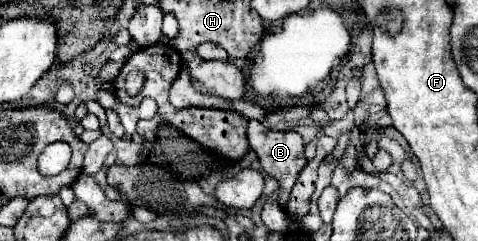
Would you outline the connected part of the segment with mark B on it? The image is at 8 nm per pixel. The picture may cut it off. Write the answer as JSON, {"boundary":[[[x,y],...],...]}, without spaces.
{"boundary":[[[248,120],[248,144],[250,150],[256,152],[262,170],[266,174],[270,174],[278,184],[280,184],[280,192],[278,192],[278,204],[282,206],[282,210],[286,210],[288,206],[288,198],[292,192],[292,186],[298,178],[298,174],[302,172],[302,168],[306,166],[306,158],[304,158],[304,144],[302,144],[302,136],[296,132],[274,132],[264,128],[258,120]]]}

